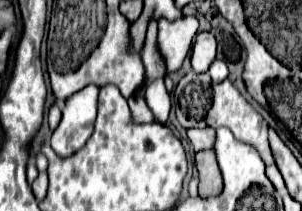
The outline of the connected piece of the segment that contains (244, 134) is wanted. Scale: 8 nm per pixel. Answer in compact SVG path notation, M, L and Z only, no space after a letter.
M228 79L222 81L222 83L214 83L214 85L212 85L212 107L210 107L210 111L206 113L204 121L206 121L206 125L212 127L212 129L228 127L238 141L256 147L258 153L262 155L264 163L266 163L266 175L268 175L268 179L272 181L272 185L276 187L278 193L284 193L284 181L282 181L282 175L280 175L278 167L274 165L274 155L270 153L270 145L268 145L268 125L266 125L266 121L262 119L262 115L240 95L240 91L238 91Z

